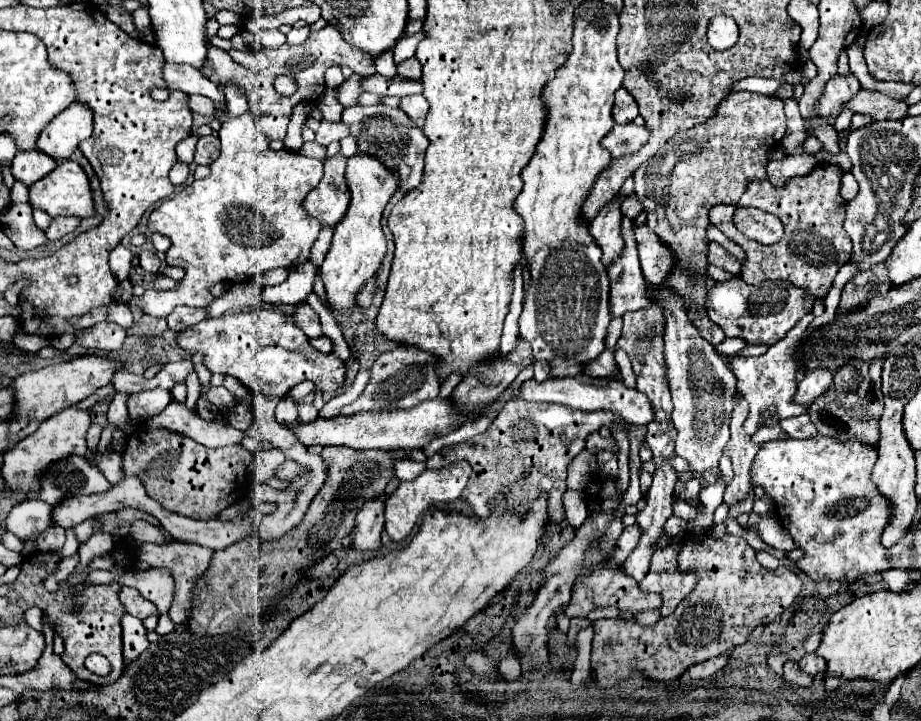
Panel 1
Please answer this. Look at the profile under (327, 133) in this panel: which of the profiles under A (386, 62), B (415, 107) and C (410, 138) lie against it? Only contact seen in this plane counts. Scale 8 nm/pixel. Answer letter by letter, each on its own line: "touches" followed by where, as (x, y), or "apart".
A: apart
B: apart
C: touches (348, 125)

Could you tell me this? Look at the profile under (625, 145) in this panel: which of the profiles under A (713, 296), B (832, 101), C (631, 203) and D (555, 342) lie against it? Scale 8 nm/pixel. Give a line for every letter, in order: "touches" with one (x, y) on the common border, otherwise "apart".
A: apart
B: apart
C: apart
D: touches (606, 148)

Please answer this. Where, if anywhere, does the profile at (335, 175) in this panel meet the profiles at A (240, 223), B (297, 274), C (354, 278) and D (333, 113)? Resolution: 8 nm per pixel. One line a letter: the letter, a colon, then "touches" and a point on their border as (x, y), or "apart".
A: touches (309, 192)
B: apart
C: touches (349, 192)
D: apart

